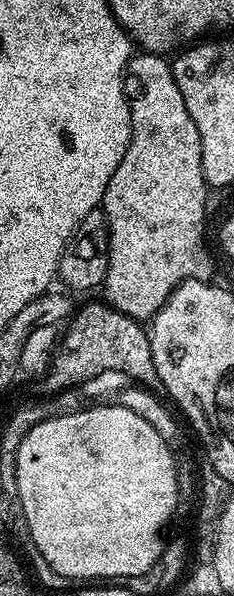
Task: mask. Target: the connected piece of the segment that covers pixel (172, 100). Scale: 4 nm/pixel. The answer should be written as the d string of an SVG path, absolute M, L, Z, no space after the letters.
M137 53L129 60L125 75L125 94L131 113L131 137L119 169L105 186L101 207L109 222L109 264L103 284L104 302L138 321L152 320L167 297L185 279L212 280L213 259L205 248L205 206L201 191L207 186L203 177L203 153L199 129L183 105L183 93L175 85L170 60L165 55Z

